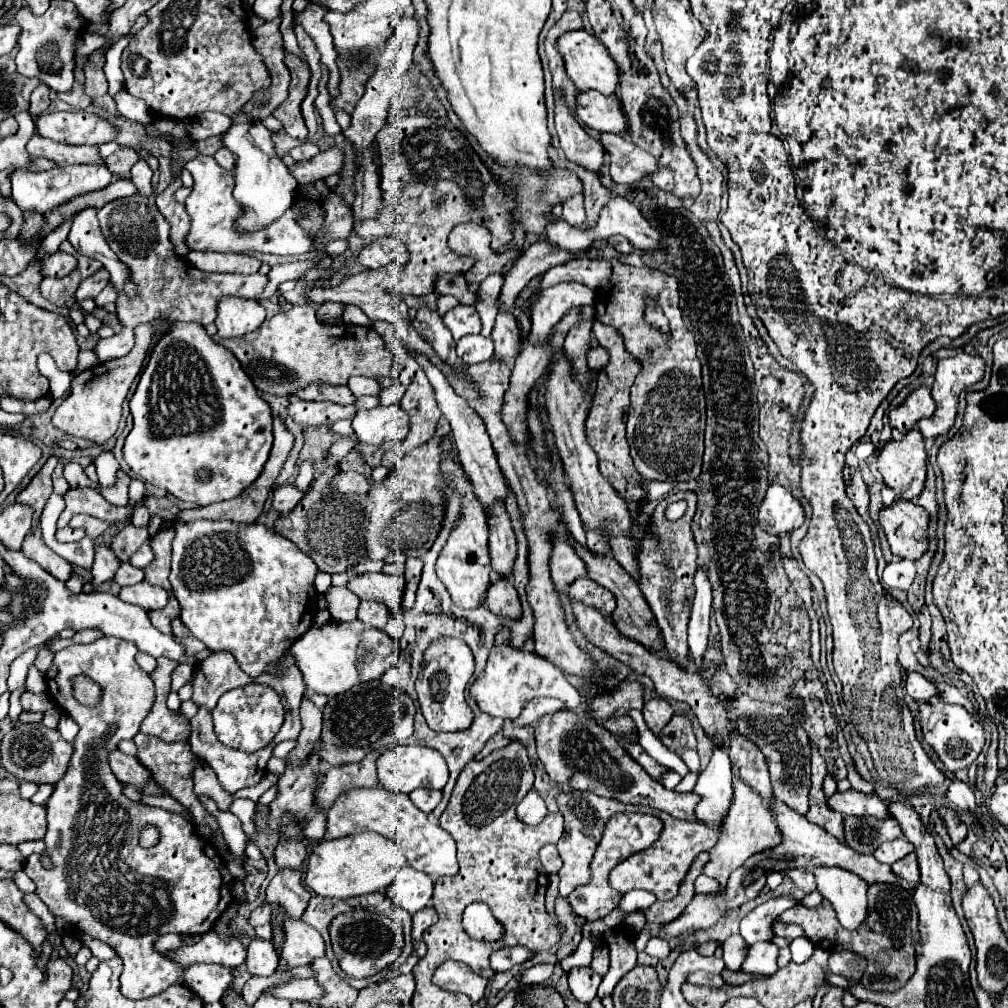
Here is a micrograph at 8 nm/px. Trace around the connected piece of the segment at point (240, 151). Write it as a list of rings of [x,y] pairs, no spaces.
[[[261,121],[231,125],[231,129],[223,133],[221,141],[223,147],[227,147],[237,157],[233,197],[241,205],[243,213],[235,219],[233,229],[239,231],[239,235],[251,235],[267,229],[275,219],[279,219],[279,215],[283,215],[283,211],[287,211],[287,207],[291,207],[297,181],[287,171],[285,163],[275,155],[271,133],[263,127]]]

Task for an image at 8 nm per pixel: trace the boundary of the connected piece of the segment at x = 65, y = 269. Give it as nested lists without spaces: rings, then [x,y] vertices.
[[[57,251],[43,259],[43,275],[45,277],[63,277],[63,275],[69,275],[75,269],[75,265],[77,265],[77,261],[73,255]]]

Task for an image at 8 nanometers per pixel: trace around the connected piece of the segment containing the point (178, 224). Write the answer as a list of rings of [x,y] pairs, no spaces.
[[[175,179],[161,195],[157,195],[157,207],[161,215],[171,223],[171,243],[175,243],[175,255],[187,259],[189,249],[185,245],[185,235],[189,231],[189,215],[185,213],[185,207],[173,199],[173,191],[179,187],[181,181]]]

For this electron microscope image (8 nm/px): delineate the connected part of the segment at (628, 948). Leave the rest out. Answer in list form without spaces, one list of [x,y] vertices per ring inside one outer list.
[[[609,929],[603,935],[603,943],[609,947],[611,965],[609,965],[607,975],[603,977],[603,981],[599,985],[599,993],[597,993],[599,999],[611,995],[613,989],[615,989],[615,985],[619,983],[619,979],[623,975],[627,975],[635,967],[635,963],[637,963],[637,953],[635,953],[633,941],[627,937],[627,933],[615,935],[615,931]]]

